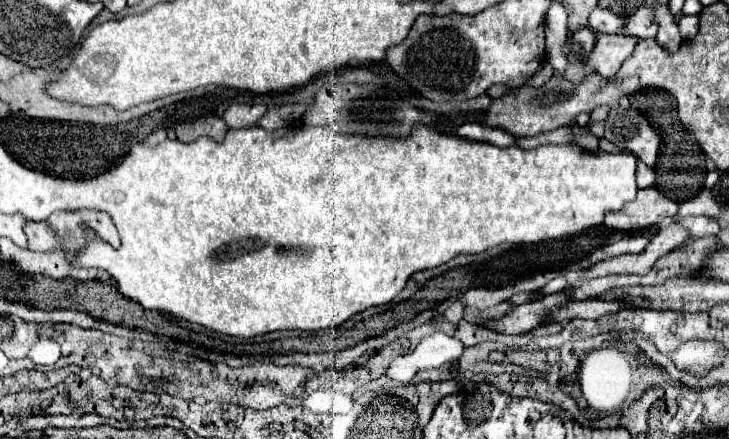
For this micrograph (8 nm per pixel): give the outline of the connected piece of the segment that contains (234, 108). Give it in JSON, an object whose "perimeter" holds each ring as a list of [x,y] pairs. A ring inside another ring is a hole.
{"perimeter":[[[232,104],[226,112],[224,112],[224,120],[228,124],[228,128],[244,128],[244,126],[254,126],[260,116],[266,112],[266,106],[250,106],[250,104]]]}

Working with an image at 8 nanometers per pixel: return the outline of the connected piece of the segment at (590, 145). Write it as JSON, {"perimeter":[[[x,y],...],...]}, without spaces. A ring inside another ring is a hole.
{"perimeter":[[[584,134],[584,136],[576,136],[574,142],[584,148],[584,150],[590,150],[590,152],[596,152],[596,146],[598,146],[598,138],[594,134]]]}

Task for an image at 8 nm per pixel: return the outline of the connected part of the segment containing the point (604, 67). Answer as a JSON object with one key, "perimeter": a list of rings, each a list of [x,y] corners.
{"perimeter":[[[598,34],[596,50],[588,56],[586,66],[602,74],[604,78],[612,78],[622,62],[632,54],[640,38],[636,36],[620,36],[620,34]]]}

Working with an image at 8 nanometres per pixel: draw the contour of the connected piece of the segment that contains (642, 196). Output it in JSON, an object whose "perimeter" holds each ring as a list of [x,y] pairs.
{"perimeter":[[[654,186],[640,188],[632,202],[626,202],[622,210],[608,212],[604,224],[614,230],[644,230],[670,222],[678,214],[678,206],[664,198]]]}

